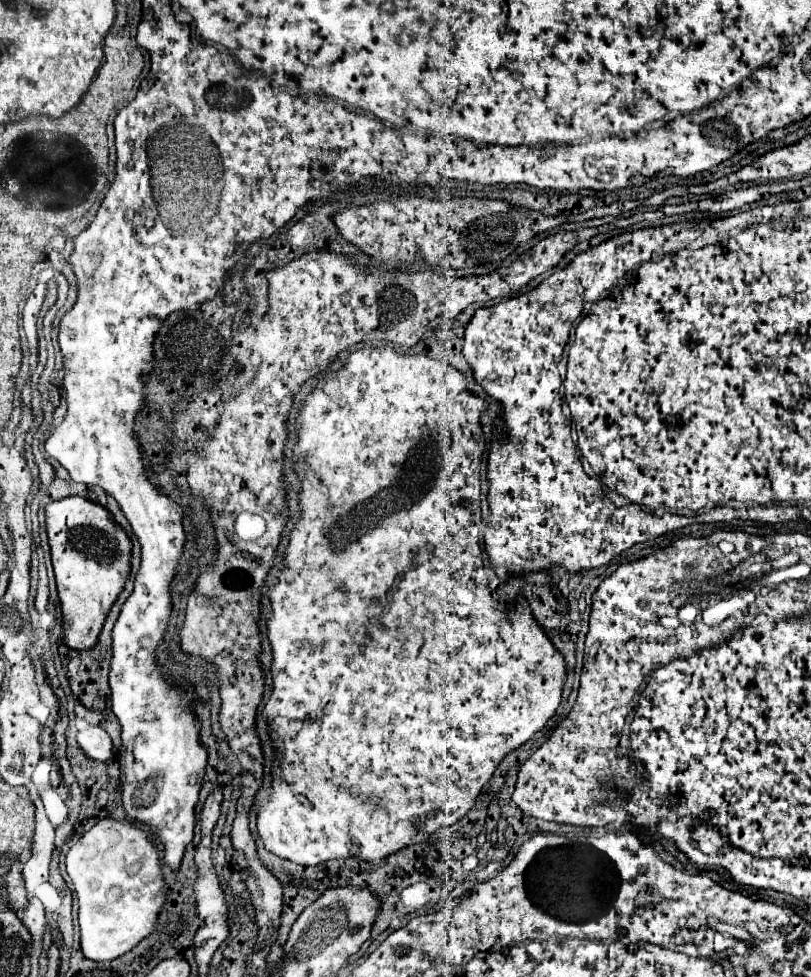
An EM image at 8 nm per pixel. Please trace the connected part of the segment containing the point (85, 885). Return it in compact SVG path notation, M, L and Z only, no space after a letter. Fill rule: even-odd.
M113 817L101 819L91 827L79 841L75 841L67 853L67 873L73 881L79 899L79 927L81 927L81 949L91 961L113 961L123 951L131 951L141 939L155 931L157 917L165 905L165 877L161 871L159 849L155 847L149 833L145 833L133 821L119 821Z

